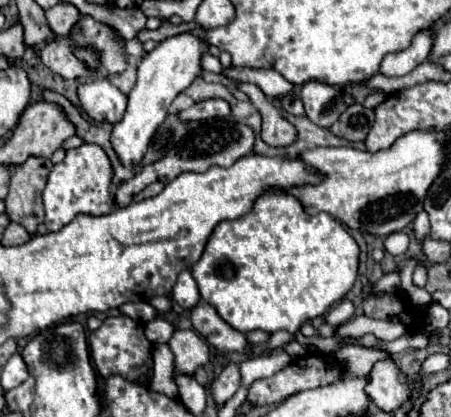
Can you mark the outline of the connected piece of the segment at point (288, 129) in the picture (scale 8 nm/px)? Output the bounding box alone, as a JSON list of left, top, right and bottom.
[238,84,298,146]

